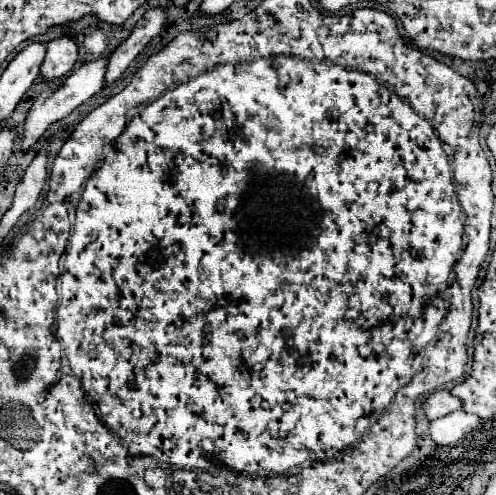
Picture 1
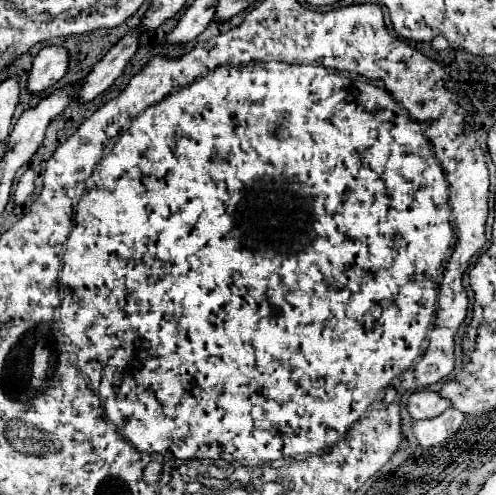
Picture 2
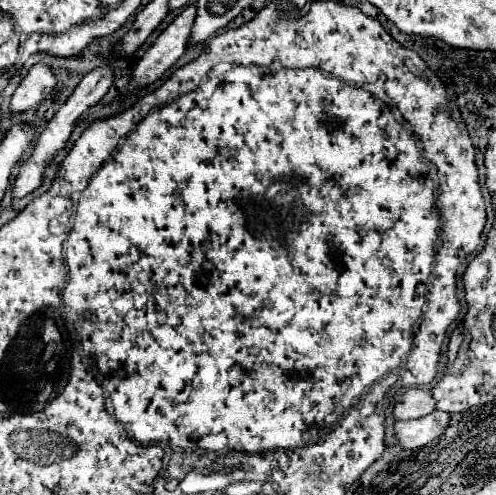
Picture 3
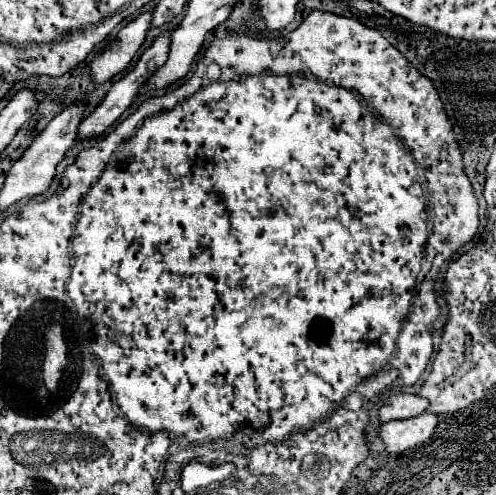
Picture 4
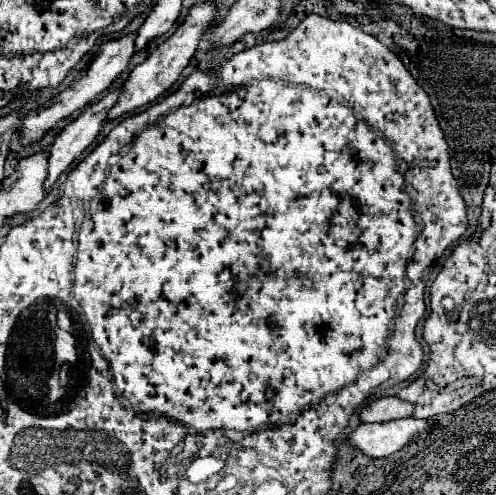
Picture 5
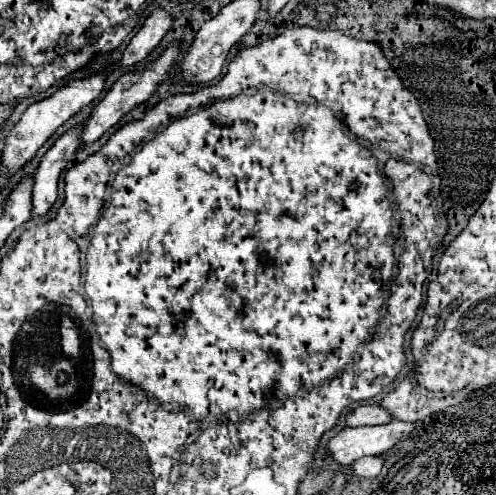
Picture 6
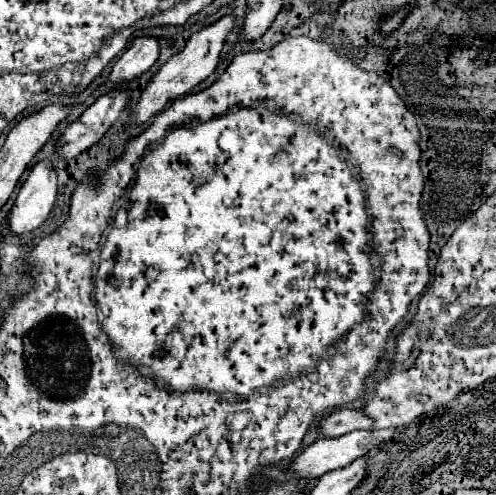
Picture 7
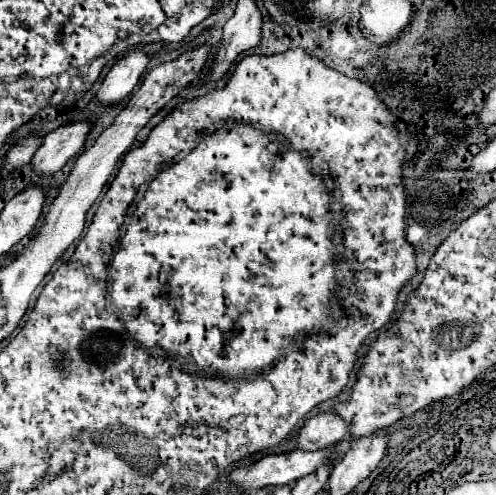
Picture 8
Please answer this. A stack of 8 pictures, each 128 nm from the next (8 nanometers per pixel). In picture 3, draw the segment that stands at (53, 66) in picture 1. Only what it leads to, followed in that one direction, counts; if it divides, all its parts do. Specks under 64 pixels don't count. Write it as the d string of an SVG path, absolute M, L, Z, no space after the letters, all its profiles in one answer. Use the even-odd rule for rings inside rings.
M44 62L34 64L28 70L28 74L24 76L24 80L20 82L20 86L16 88L12 102L10 102L10 110L24 112L24 110L32 108L40 100L44 100L54 90L54 86L56 86L54 70Z

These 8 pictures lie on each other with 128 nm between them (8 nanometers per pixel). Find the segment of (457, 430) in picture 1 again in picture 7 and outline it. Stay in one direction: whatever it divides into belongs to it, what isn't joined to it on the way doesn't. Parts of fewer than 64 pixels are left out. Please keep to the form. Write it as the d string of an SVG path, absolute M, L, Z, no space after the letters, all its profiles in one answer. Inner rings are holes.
M384 428L384 430L354 430L338 438L320 438L314 444L310 444L292 464L292 470L300 476L322 476L330 470L338 470L354 462L358 456L370 454L370 450L378 450L384 442L388 442L394 436L396 428Z

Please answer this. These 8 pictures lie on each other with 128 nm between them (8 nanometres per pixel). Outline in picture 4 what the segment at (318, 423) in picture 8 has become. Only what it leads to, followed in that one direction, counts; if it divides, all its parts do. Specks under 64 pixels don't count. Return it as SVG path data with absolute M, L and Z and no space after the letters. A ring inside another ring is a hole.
M394 394L388 404L380 408L380 420L390 422L390 420L406 420L412 416L420 416L428 410L428 400L418 396L418 394Z

